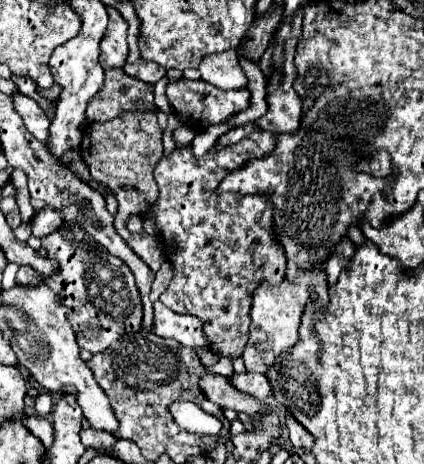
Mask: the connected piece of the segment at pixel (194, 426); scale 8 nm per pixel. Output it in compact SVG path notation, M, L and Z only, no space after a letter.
M175 400L169 404L169 412L175 418L177 426L185 432L193 434L219 434L221 420L213 414L207 414L199 404Z

